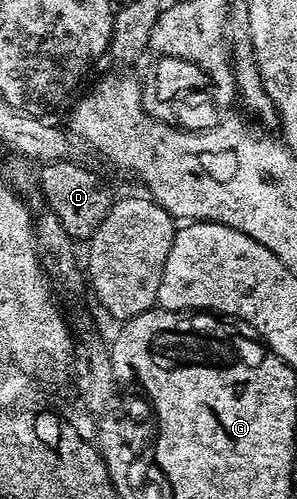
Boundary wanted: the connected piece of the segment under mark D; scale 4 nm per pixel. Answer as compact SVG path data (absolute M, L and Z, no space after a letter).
M63 159L41 164L40 177L38 176L40 194L44 196L44 202L48 204L50 211L58 215L58 223L66 227L73 239L91 239L94 231L98 231L102 219L106 219L106 215L112 210L114 197L108 194L108 189L100 182L98 174L75 165L73 161Z

